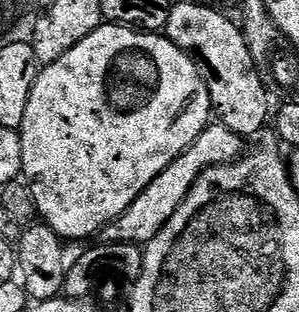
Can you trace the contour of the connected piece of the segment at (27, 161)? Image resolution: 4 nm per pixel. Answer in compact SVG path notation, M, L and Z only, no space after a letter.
M106 22L100 24L97 30L93 30L93 34L77 42L77 46L61 54L57 62L46 65L40 71L29 94L29 106L25 106L25 122L22 128L18 129L23 155L22 179L31 189L33 202L42 223L50 227L64 241L87 239L90 241L92 239L90 236L94 232L95 235L102 233L107 225L114 224L125 210L129 210L129 206L141 194L141 190L145 190L145 186L149 186L149 182L153 182L153 178L157 178L157 174L161 174L161 170L165 170L169 162L176 160L207 129L212 116L209 90L201 74L197 74L197 66L193 66L190 58L172 40L167 39L166 35L148 34L121 24Z

